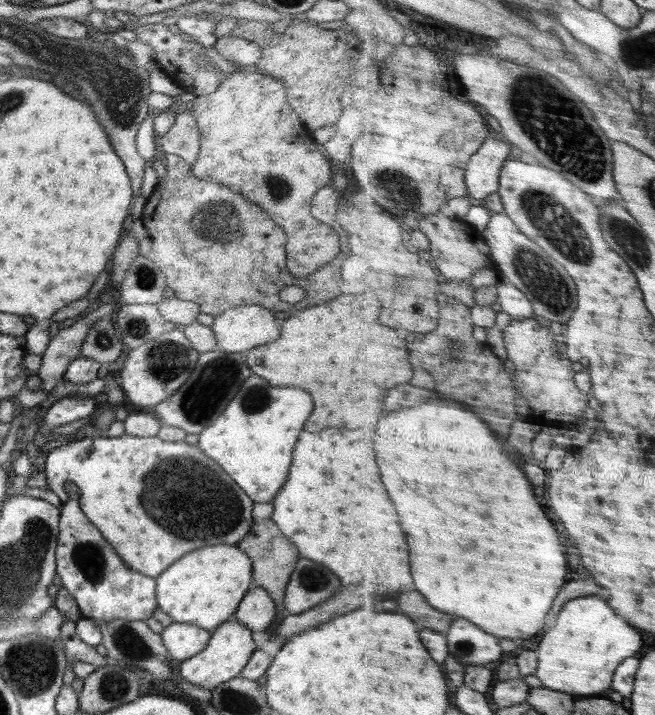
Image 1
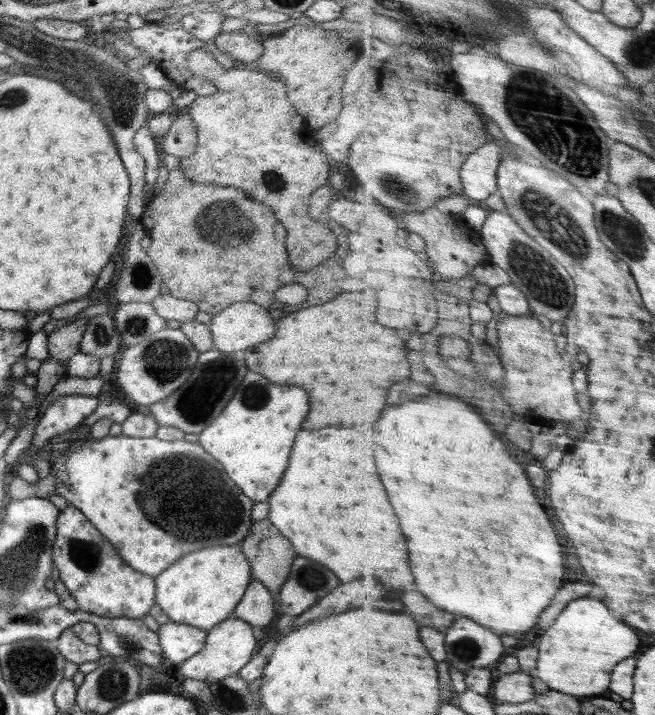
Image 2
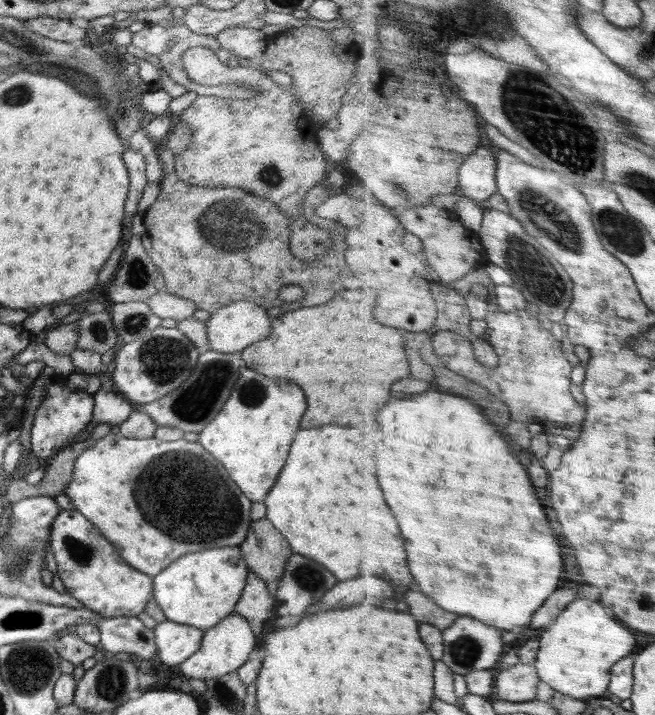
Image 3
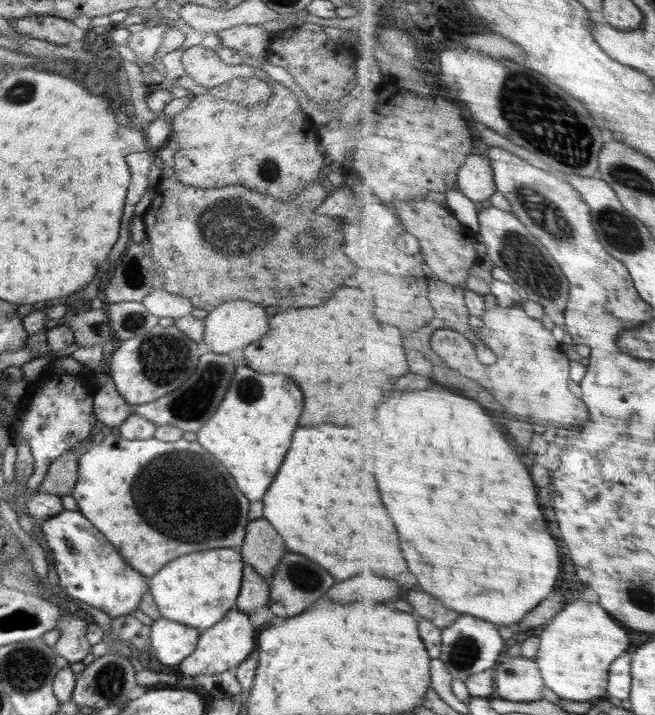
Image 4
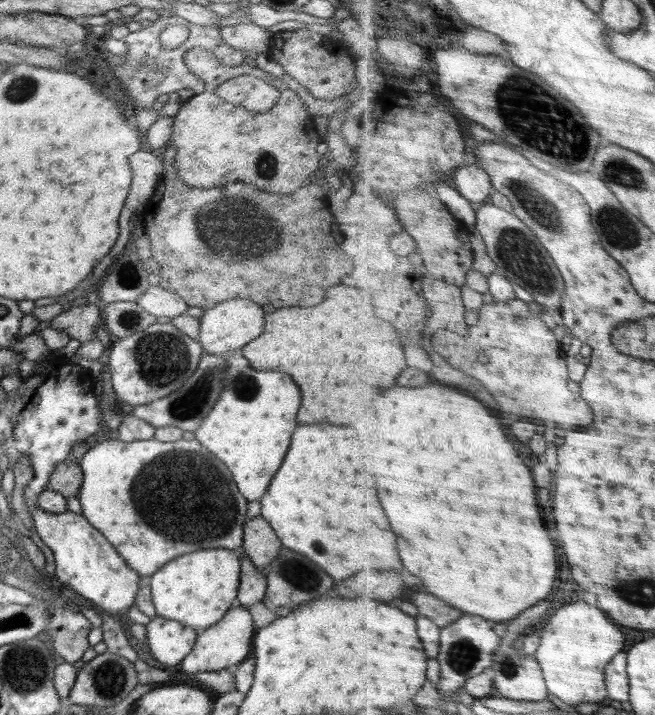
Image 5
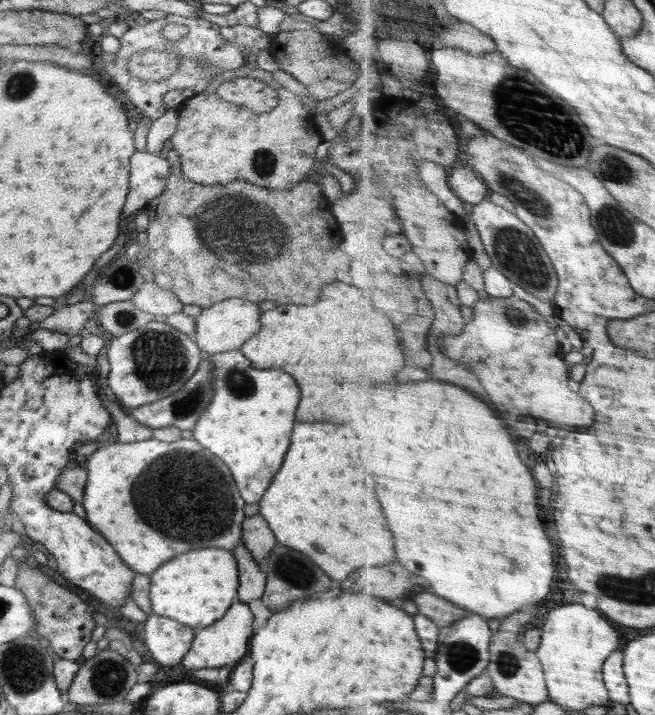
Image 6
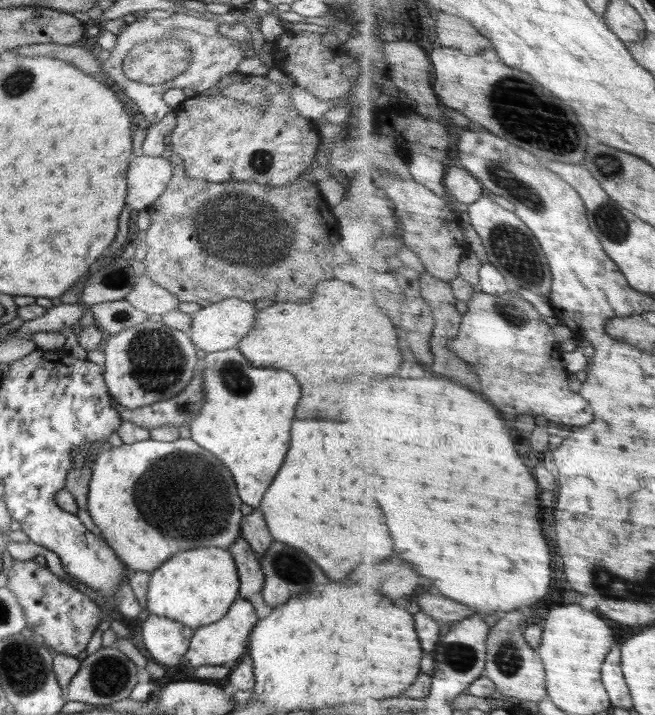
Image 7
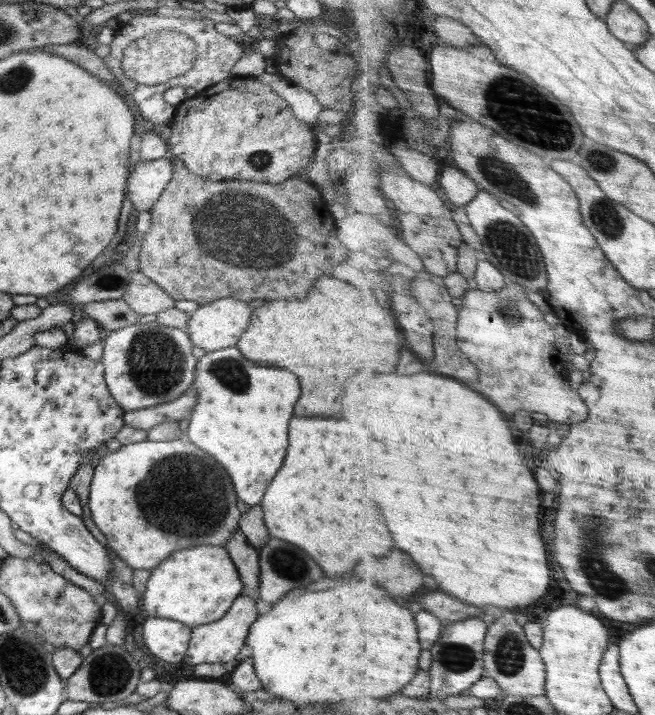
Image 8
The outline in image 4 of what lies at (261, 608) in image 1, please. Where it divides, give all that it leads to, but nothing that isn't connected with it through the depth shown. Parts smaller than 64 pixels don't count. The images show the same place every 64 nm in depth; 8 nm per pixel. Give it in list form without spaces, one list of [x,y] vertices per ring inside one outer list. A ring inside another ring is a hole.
[[[244,563],[242,586],[234,608],[250,616],[254,613],[254,609],[260,606],[268,606],[268,599],[270,599],[269,587],[268,579],[258,574],[252,565]]]

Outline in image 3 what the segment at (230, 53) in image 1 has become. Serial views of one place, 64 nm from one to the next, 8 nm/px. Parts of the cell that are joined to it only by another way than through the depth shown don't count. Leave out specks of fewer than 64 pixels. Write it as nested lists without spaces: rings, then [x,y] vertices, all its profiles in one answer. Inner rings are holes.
[[[230,27],[216,36],[220,47],[232,51],[236,56],[259,61],[267,50],[266,35],[261,29]]]

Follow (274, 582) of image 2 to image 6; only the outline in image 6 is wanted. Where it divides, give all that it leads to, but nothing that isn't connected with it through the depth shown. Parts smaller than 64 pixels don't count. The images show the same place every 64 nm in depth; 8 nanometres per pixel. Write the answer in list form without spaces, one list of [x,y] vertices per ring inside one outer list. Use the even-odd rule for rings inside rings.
[[[260,513],[246,517],[242,523],[241,542],[259,564],[263,565],[268,555],[272,554],[272,549],[276,548],[276,540],[272,534]]]

